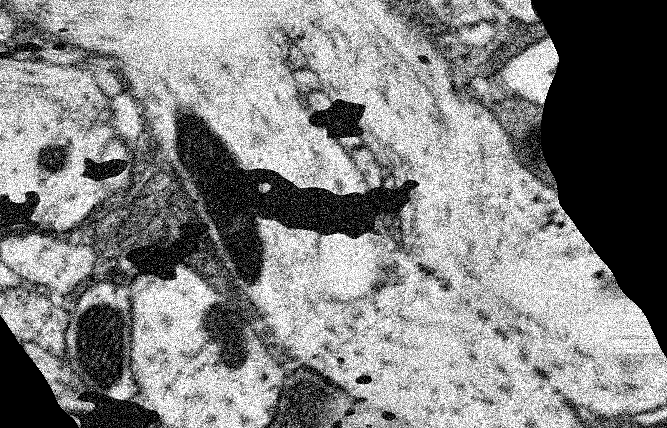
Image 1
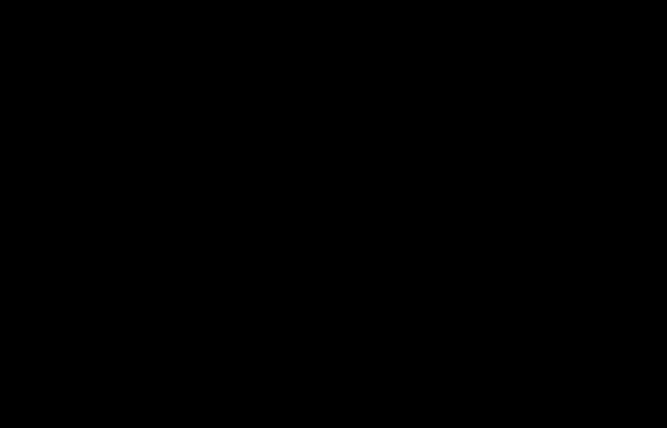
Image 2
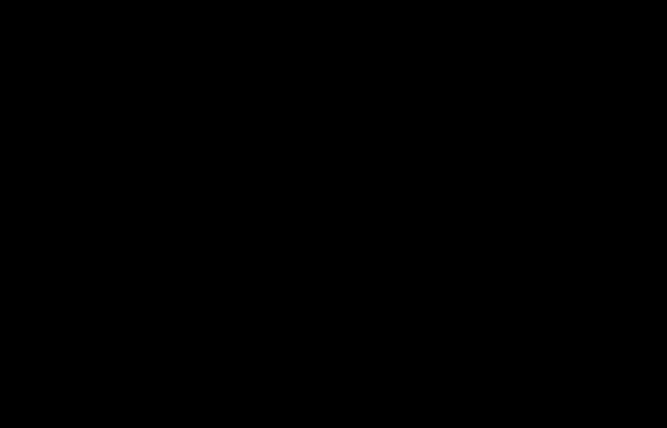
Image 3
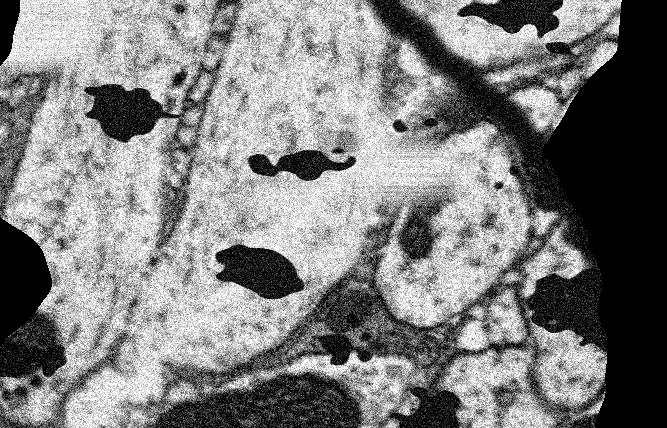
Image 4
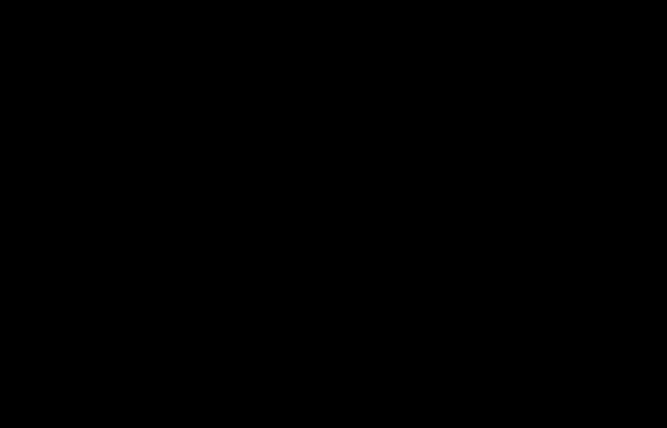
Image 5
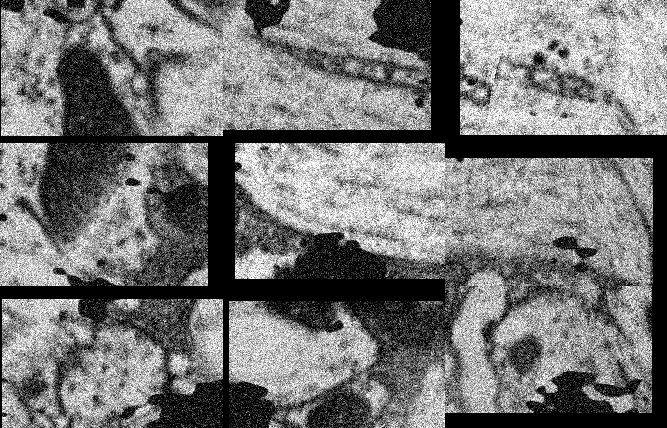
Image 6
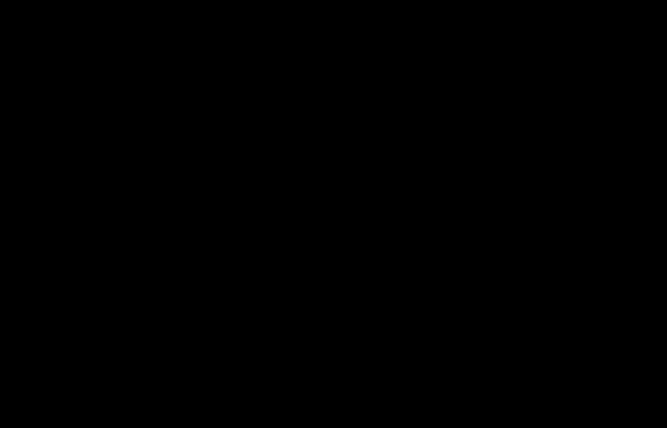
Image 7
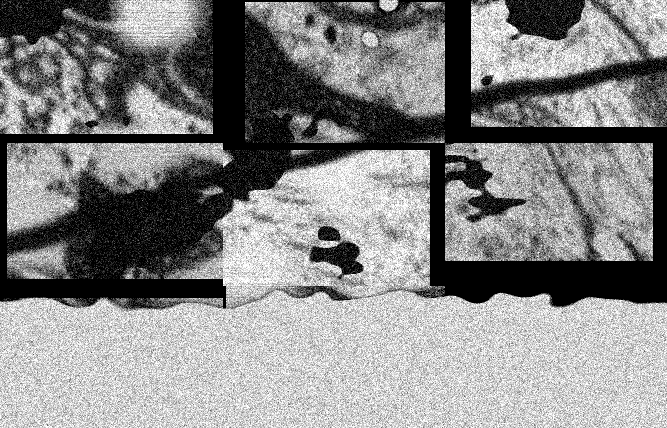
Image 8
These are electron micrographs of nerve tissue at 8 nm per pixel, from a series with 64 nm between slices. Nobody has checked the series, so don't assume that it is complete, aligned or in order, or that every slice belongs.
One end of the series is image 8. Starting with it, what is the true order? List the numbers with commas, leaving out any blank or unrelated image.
8, 6, 4, 1

